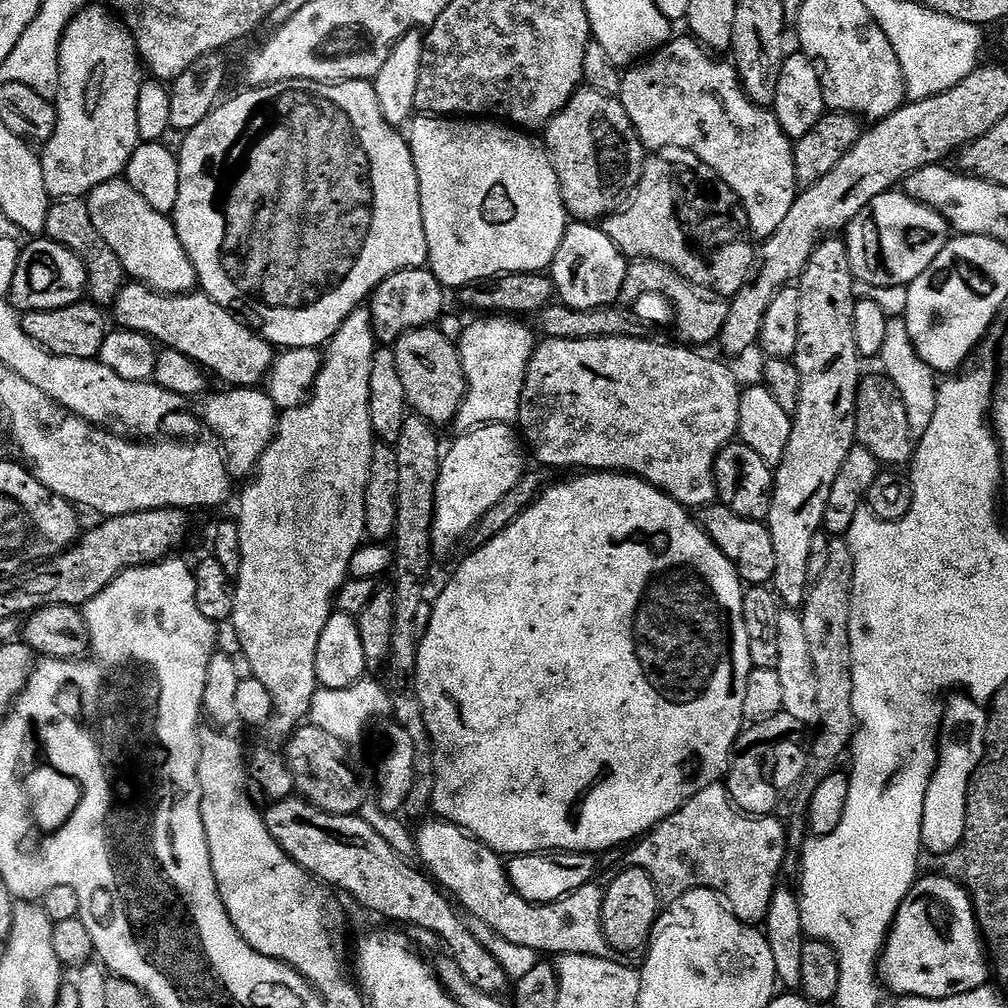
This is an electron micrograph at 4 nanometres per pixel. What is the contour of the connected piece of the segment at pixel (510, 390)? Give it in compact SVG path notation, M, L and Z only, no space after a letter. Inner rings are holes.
M496 314L491 318L476 318L465 327L458 347L468 379L468 394L454 421L458 429L469 430L485 424L511 425L519 417L528 363L538 343L537 333L524 324L527 323L523 319Z

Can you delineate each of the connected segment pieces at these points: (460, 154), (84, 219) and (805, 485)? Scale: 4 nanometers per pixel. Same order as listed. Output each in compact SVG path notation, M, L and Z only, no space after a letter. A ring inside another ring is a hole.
M420 114L411 121L410 129L412 133L407 133L406 139L408 146L412 150L412 157L414 158L414 166L416 167L416 173L418 174L418 186L420 187L420 201L422 202L422 222L426 226L426 246L428 247L428 263L427 267L436 275L438 282L443 284L445 289L459 290L464 288L468 284L473 284L479 280L491 280L494 276L502 276L505 272L544 272L551 269L552 260L556 257L556 251L558 246L562 242L564 237L564 231L567 230L570 223L570 217L567 210L564 209L564 203L562 202L562 194L560 193L560 183L558 182L558 174L554 174L554 166L550 162L547 151L539 143L536 144L531 140L527 131L521 130L515 126L509 126L504 122L493 122L488 118L441 118L431 114Z
M80 198L56 200L48 209L44 231L47 239L66 246L74 254L78 254L78 258L86 266L88 271L87 295L91 303L101 306L115 305L118 294L124 289L126 273L122 262L118 262L118 254L114 254L114 250L106 246L106 238L102 238L102 234L98 234L98 229L94 227L87 203Z
M836 236L821 241L798 281L798 350L794 363L802 378L802 390L798 410L792 416L790 442L786 446L782 462L774 468L772 505L766 521L770 539L774 542L774 574L770 584L777 600L788 610L800 610L804 607L810 587L810 546L814 538L821 535L824 527L824 511L830 502L834 478L838 478L838 470L842 470L846 454L850 454L853 444L856 443L856 395L862 379L862 358L854 342L853 316L858 299L855 285L856 279L850 266L848 248L843 239Z

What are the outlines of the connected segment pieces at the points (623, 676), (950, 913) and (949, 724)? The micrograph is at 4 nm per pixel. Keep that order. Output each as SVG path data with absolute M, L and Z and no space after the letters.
M592 470L587 474L580 474L577 480L568 480L565 484L556 484L553 488L545 487L539 497L532 501L531 506L513 522L502 530L490 542L486 542L481 548L469 551L469 556L460 564L460 569L452 576L452 581L440 592L436 605L432 608L432 617L428 620L428 629L423 629L420 636L420 649L416 659L416 693L420 699L420 705L424 711L424 722L427 731L436 732L436 744L432 748L432 766L434 769L434 783L432 786L431 811L439 819L446 820L450 824L457 824L469 836L475 836L485 846L492 848L501 857L511 858L530 854L531 852L590 852L601 854L607 848L616 848L619 844L631 845L639 841L641 837L652 831L657 824L661 824L666 818L670 818L684 805L694 794L698 794L706 786L719 784L728 775L728 765L731 764L736 746L736 740L740 737L745 727L744 711L742 702L746 702L746 682L752 673L752 659L750 658L750 638L746 634L746 622L742 602L744 601L745 585L736 568L714 546L714 542L707 536L703 528L695 519L690 517L689 509L678 503L672 496L655 488L653 484L647 484L638 476L630 476L622 472L610 472L607 470Z
M948 876L917 879L898 910L882 951L884 953L880 956L880 964L878 963L878 975L889 993L897 997L946 998L978 990L990 980L990 956L982 943L980 925L976 922L976 905L968 895L967 887L960 882L955 884Z
M952 694L947 700L942 708L936 769L926 790L920 835L923 851L933 852L936 856L948 856L963 845L968 787L974 770L984 757L984 739L988 733L988 712L983 703L967 694Z

